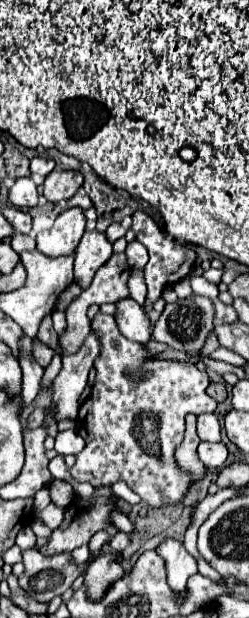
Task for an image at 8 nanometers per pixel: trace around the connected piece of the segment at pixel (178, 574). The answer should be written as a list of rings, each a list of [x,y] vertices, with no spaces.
[[[164,540],[156,552],[166,560],[167,583],[170,590],[175,593],[180,601],[186,592],[186,583],[194,572],[198,572],[196,560],[186,552],[182,542]]]

